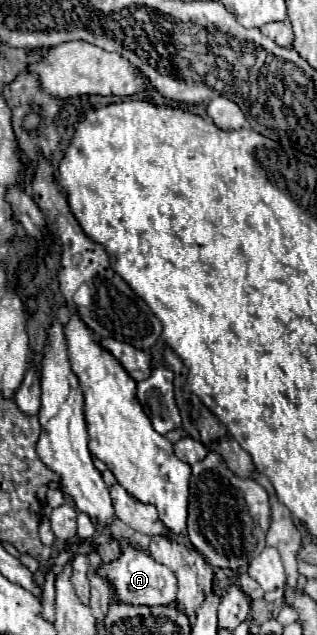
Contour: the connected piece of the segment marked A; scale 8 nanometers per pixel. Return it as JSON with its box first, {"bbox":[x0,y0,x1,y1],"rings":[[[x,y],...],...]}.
{"bbox":[101,544,177,606],"rings":[[[123,544],[121,556],[117,560],[113,560],[111,564],[101,566],[101,576],[111,582],[113,600],[119,600],[119,602],[145,604],[145,606],[159,606],[159,604],[169,606],[177,598],[175,574],[167,566],[155,562],[147,552],[143,552],[131,544]]]}

